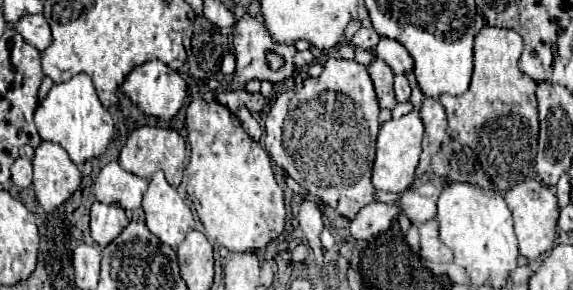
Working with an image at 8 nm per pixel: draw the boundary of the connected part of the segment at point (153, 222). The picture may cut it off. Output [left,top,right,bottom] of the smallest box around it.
[142,170,194,248]

